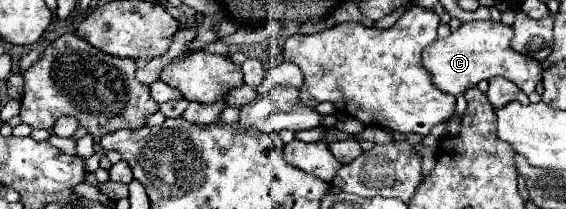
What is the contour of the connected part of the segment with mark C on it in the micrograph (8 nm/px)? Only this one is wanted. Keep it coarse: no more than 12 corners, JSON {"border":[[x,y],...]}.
{"border":[[466,22],[424,50],[436,87],[452,96],[502,76],[524,94],[542,64],[510,48],[514,30]]}

